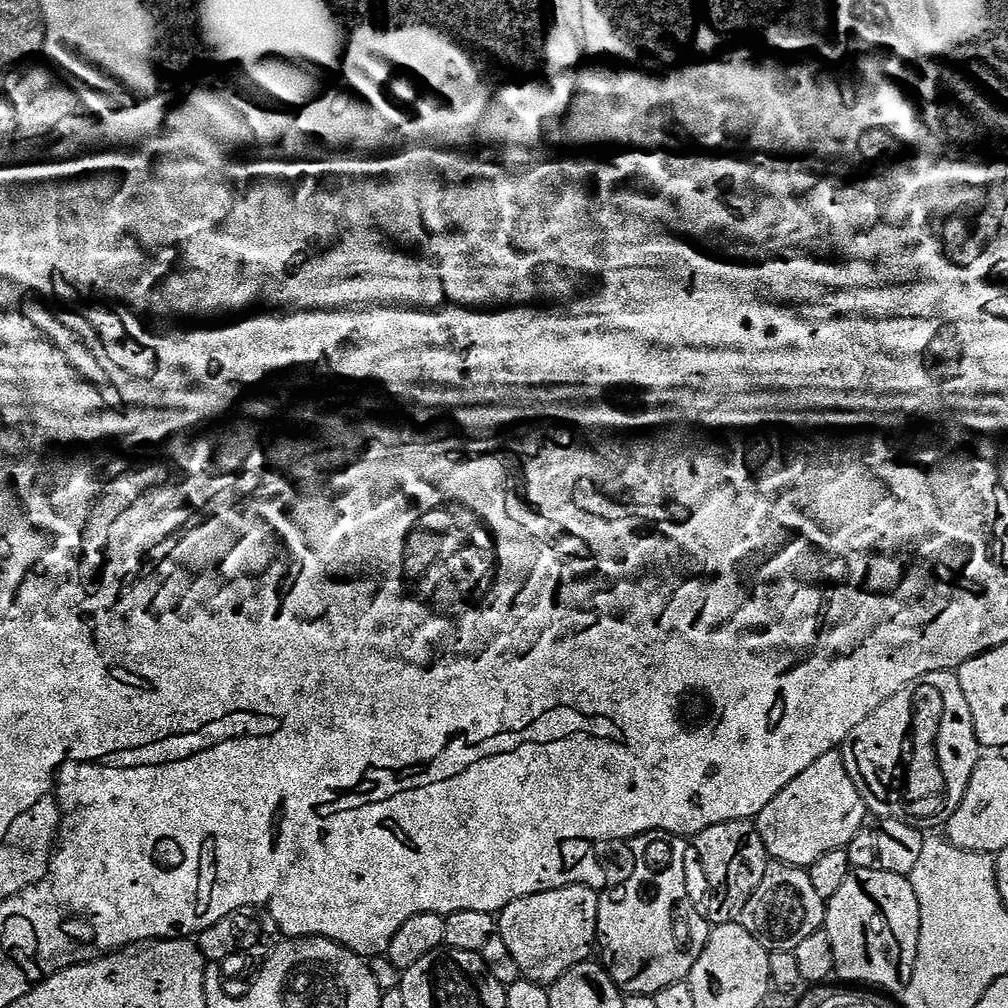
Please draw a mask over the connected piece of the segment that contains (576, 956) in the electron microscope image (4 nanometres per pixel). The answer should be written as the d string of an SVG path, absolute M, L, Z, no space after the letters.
M571 884L558 890L546 890L542 894L530 894L526 898L518 898L510 902L498 916L498 934L502 942L506 942L510 954L514 954L514 962L518 962L521 977L532 980L535 984L551 986L562 974L566 974L574 966L585 963L588 956L598 944L598 906L600 892L595 888L587 888L585 884Z

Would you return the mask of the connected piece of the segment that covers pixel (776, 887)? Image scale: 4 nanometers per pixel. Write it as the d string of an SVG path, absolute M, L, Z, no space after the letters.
M772 862L769 863L762 882L758 882L758 890L754 890L750 902L746 902L739 923L744 925L747 932L754 934L756 941L768 953L778 950L795 952L805 938L810 938L810 934L823 929L825 911L826 901L818 898L805 869Z

